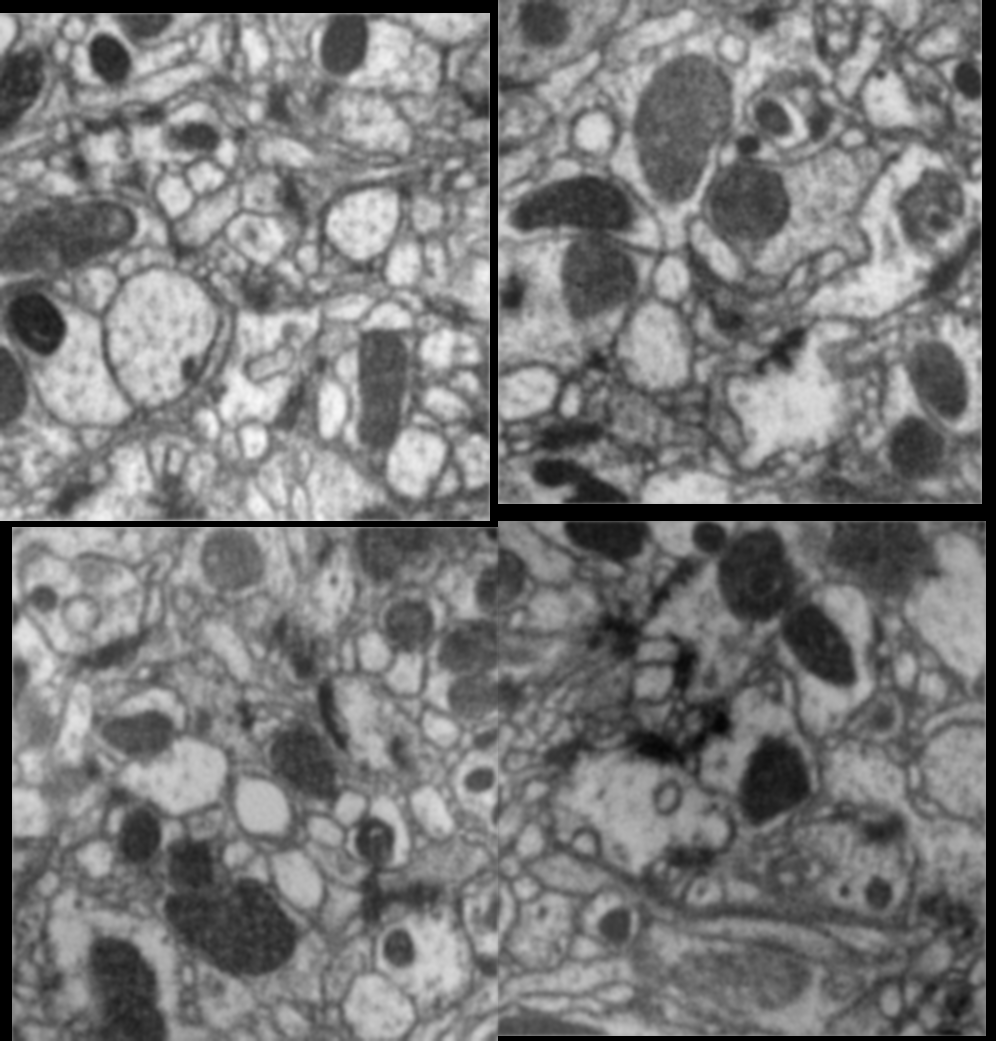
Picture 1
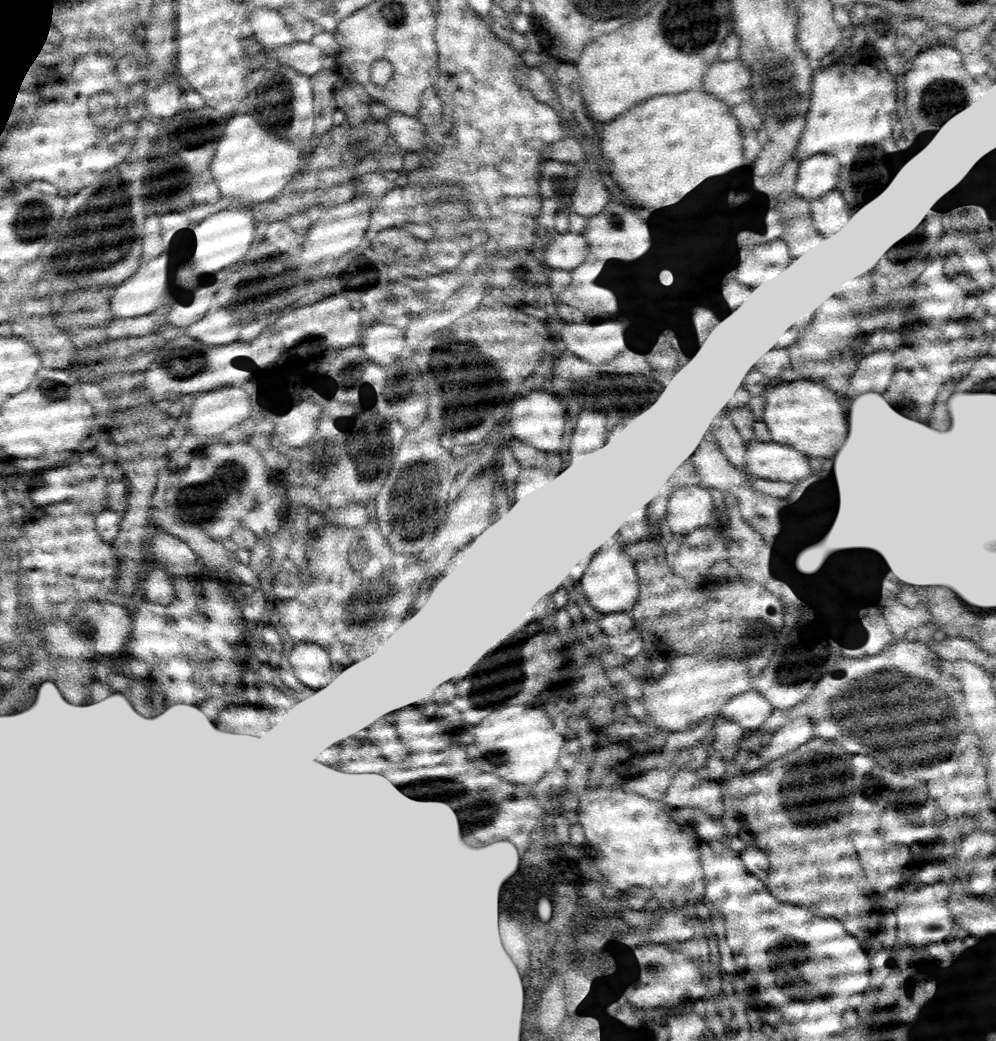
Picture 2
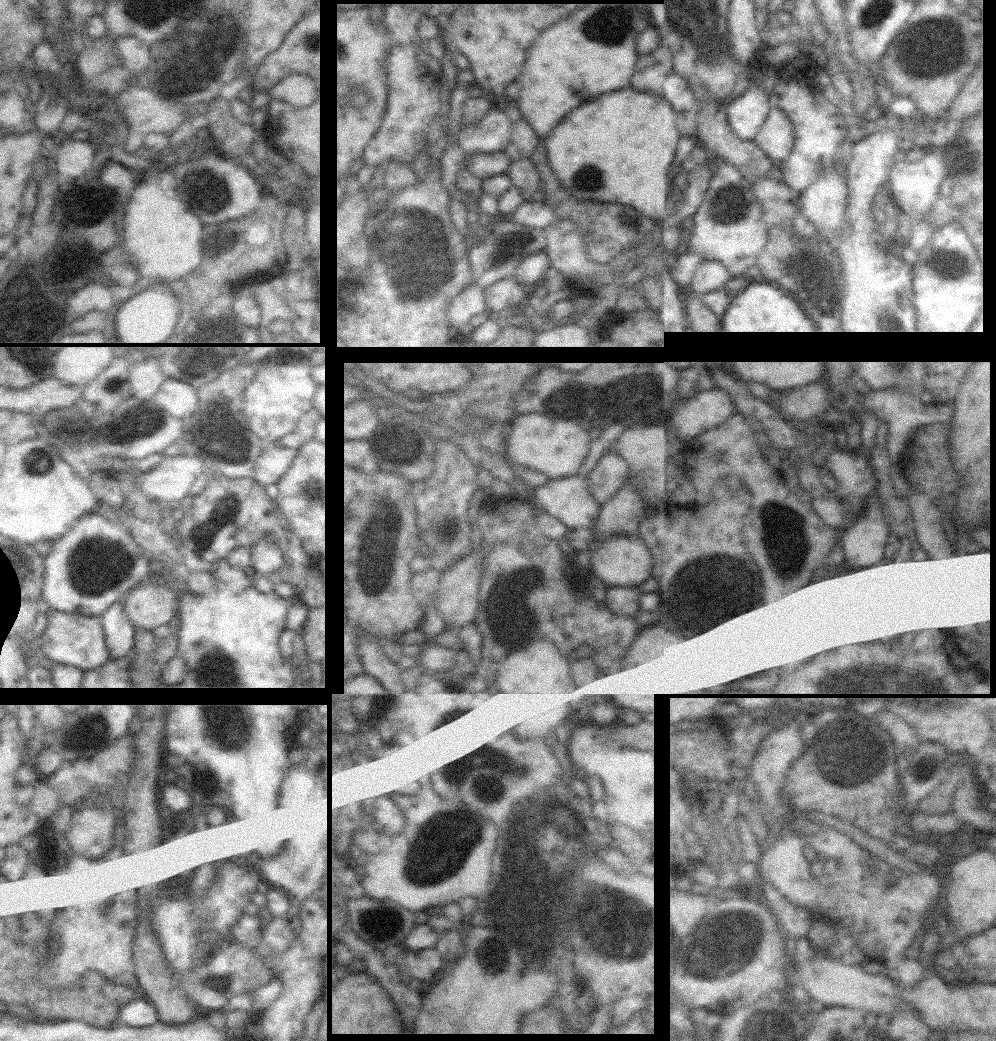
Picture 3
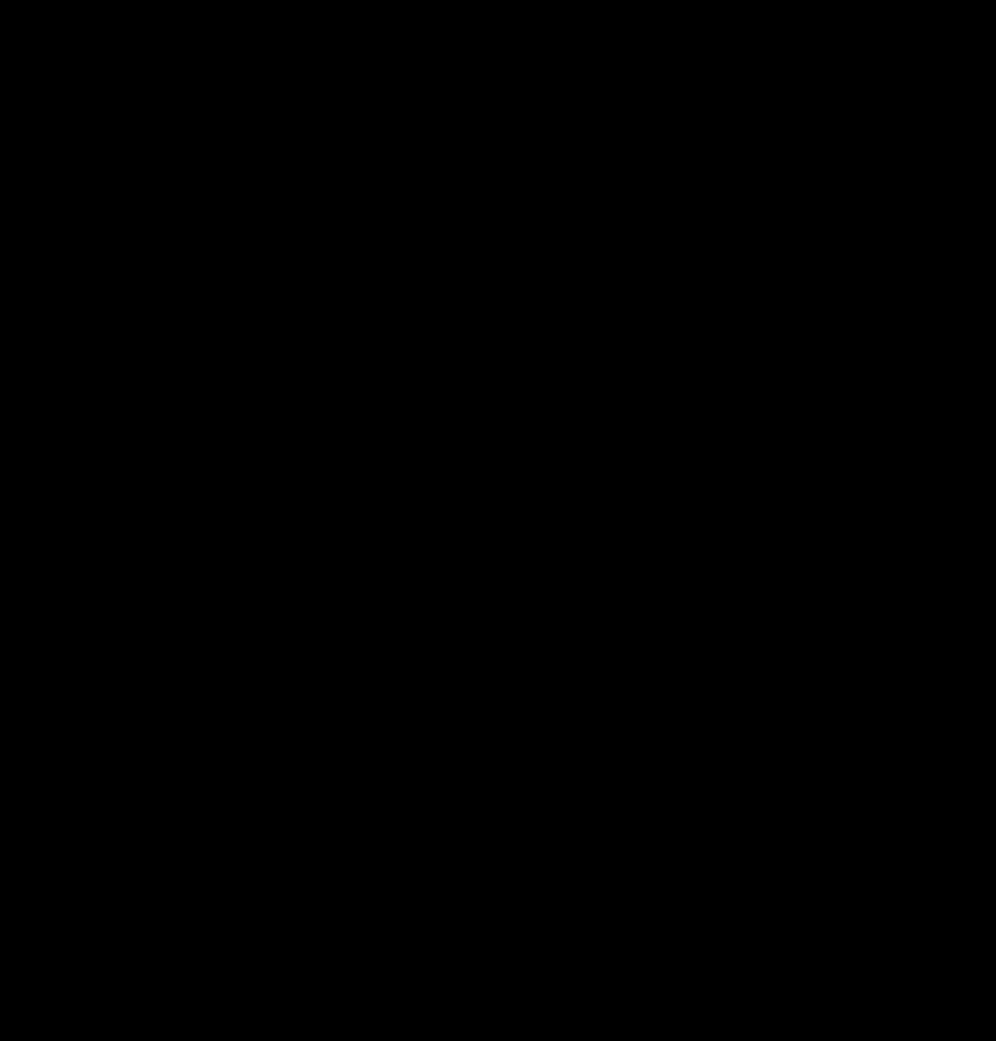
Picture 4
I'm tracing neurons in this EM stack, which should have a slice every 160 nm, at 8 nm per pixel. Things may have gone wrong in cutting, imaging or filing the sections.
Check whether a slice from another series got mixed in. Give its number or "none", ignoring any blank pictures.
none

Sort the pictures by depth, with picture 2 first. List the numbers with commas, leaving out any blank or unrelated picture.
2, 1, 3

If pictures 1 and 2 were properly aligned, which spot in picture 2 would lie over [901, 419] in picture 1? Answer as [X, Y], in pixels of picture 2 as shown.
[627, 927]

